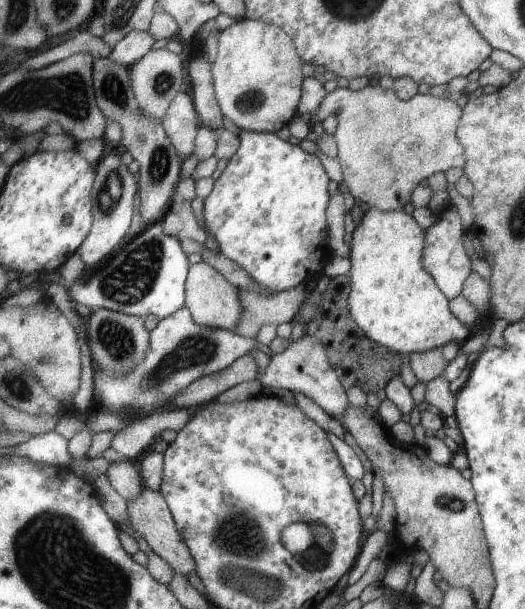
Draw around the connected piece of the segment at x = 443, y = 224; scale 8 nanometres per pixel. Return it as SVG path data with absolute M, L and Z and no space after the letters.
M448 206L436 216L436 220L429 228L426 228L426 242L424 254L422 254L422 266L430 272L430 276L437 282L438 288L446 298L454 300L462 293L465 281L473 272L470 258L463 245L463 237L467 229L462 226L462 220L454 206Z

